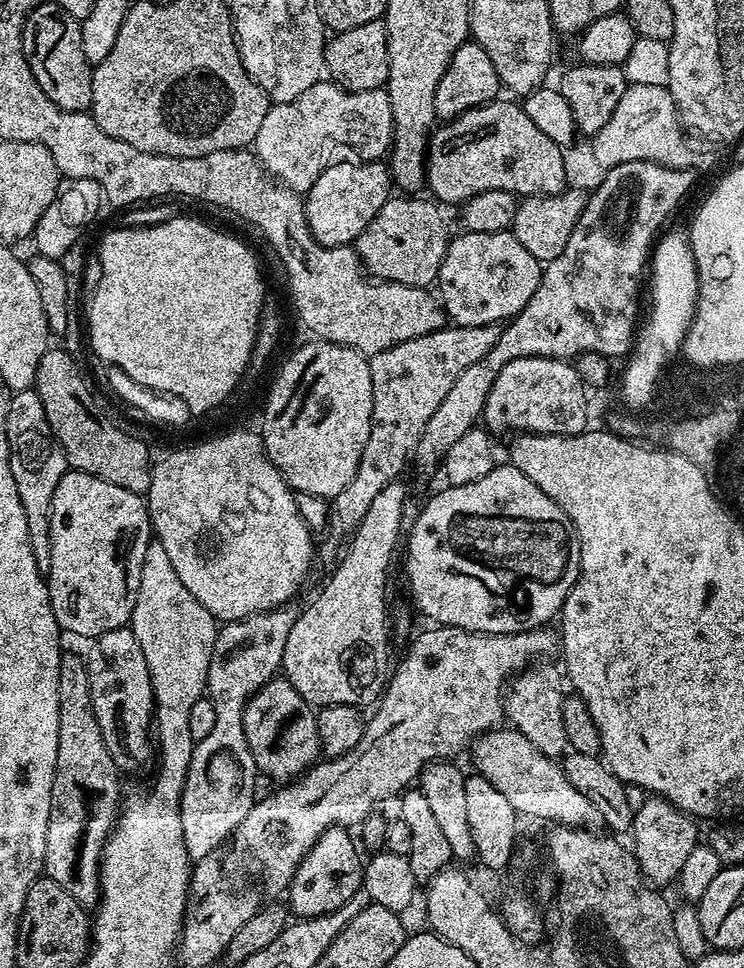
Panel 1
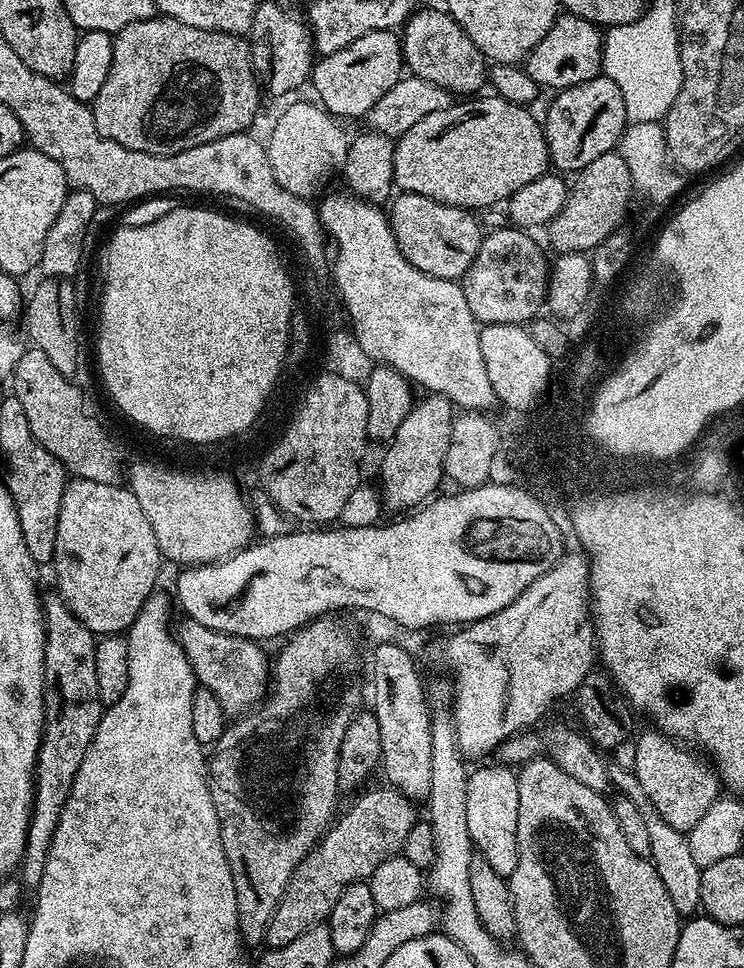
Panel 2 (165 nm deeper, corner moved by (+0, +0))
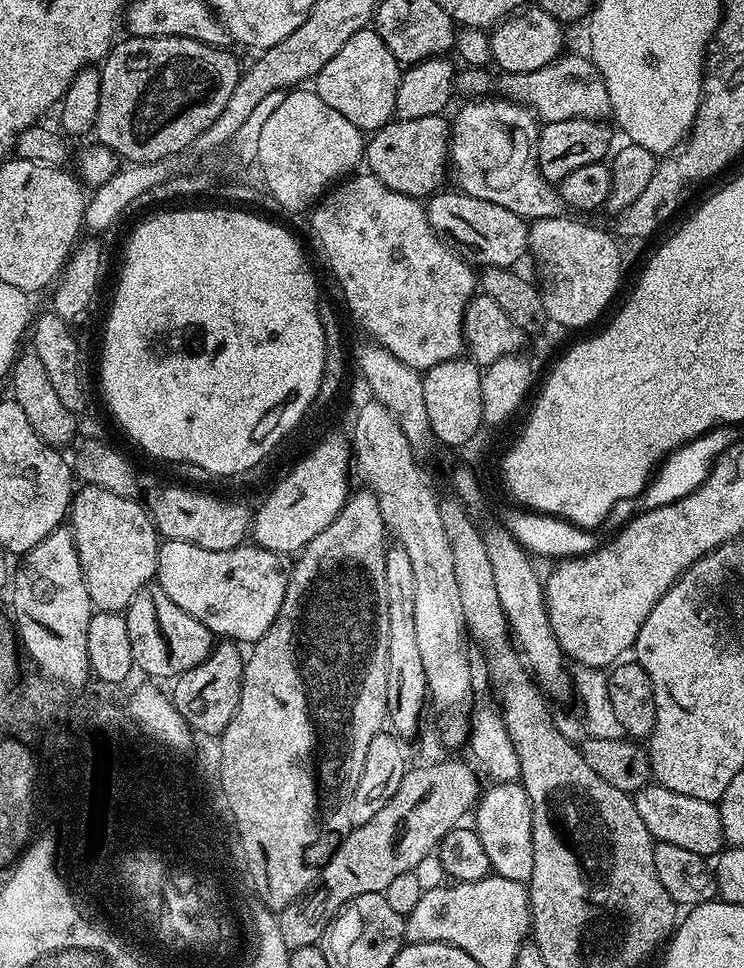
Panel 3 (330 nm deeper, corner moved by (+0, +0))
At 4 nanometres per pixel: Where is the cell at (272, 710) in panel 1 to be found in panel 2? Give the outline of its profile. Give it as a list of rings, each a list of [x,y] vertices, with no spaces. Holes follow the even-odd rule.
[[[187,618],[181,621],[180,625],[175,625],[174,635],[190,662],[197,685],[210,690],[210,694],[222,702],[225,717],[238,718],[245,710],[257,707],[270,688],[270,660],[261,649],[263,647],[257,641],[210,630],[202,626],[202,622]]]

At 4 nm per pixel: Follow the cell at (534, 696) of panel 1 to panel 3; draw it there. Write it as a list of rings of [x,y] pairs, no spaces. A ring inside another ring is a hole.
[[[655,782],[645,784],[635,793],[634,801],[638,818],[646,822],[646,830],[650,830],[653,841],[682,846],[682,850],[690,850],[705,858],[715,857],[725,847],[720,810],[713,801],[690,798]]]

